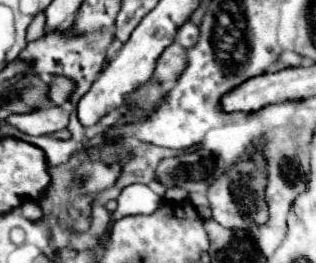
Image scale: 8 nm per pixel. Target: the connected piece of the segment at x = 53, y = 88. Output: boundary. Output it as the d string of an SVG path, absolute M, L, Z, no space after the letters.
M55 77L49 83L49 99L53 105L63 105L69 99L71 91L73 91L73 85L65 77Z

